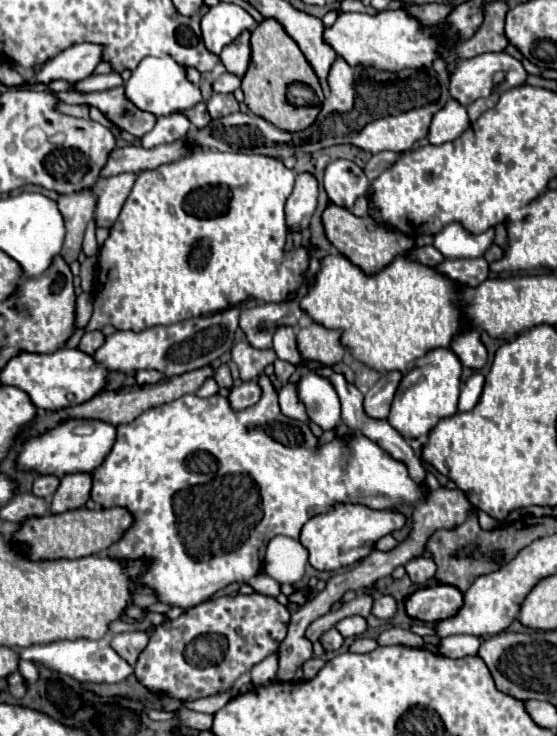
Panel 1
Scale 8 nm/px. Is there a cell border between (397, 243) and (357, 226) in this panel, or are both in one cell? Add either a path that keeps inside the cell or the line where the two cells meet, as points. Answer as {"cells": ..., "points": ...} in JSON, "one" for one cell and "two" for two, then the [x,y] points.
{"cells":"one","points":[[374,234]]}

